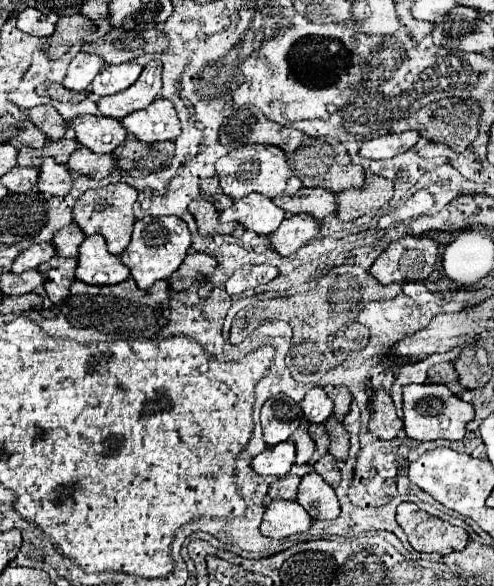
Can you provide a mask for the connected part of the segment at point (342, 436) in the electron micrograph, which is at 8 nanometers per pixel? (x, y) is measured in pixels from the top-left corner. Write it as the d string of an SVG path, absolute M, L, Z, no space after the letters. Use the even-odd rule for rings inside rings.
M333 415L325 421L325 427L327 427L327 433L331 437L329 453L333 457L337 457L339 461L345 461L349 455L349 433L347 433L347 429Z

